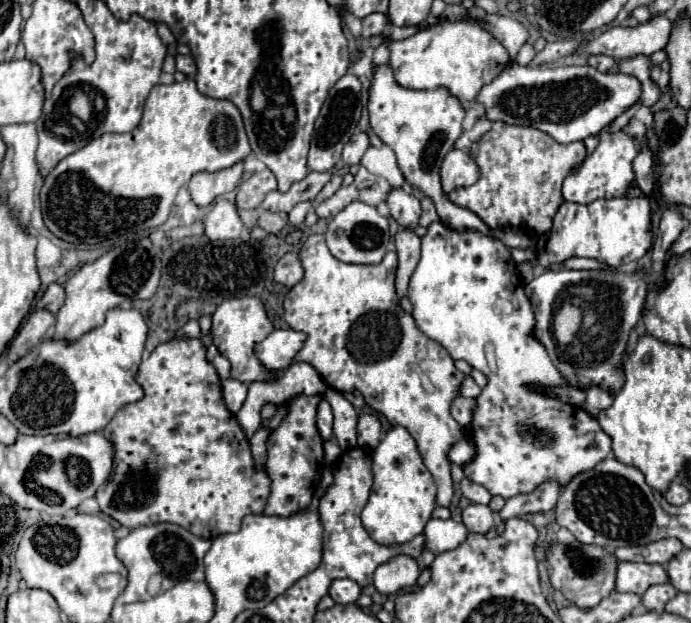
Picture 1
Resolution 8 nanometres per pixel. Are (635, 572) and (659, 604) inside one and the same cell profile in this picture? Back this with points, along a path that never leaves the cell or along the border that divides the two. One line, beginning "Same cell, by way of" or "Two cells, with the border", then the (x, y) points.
Two cells, with the border (641, 596), (652, 585), (664, 584), (669, 582)

